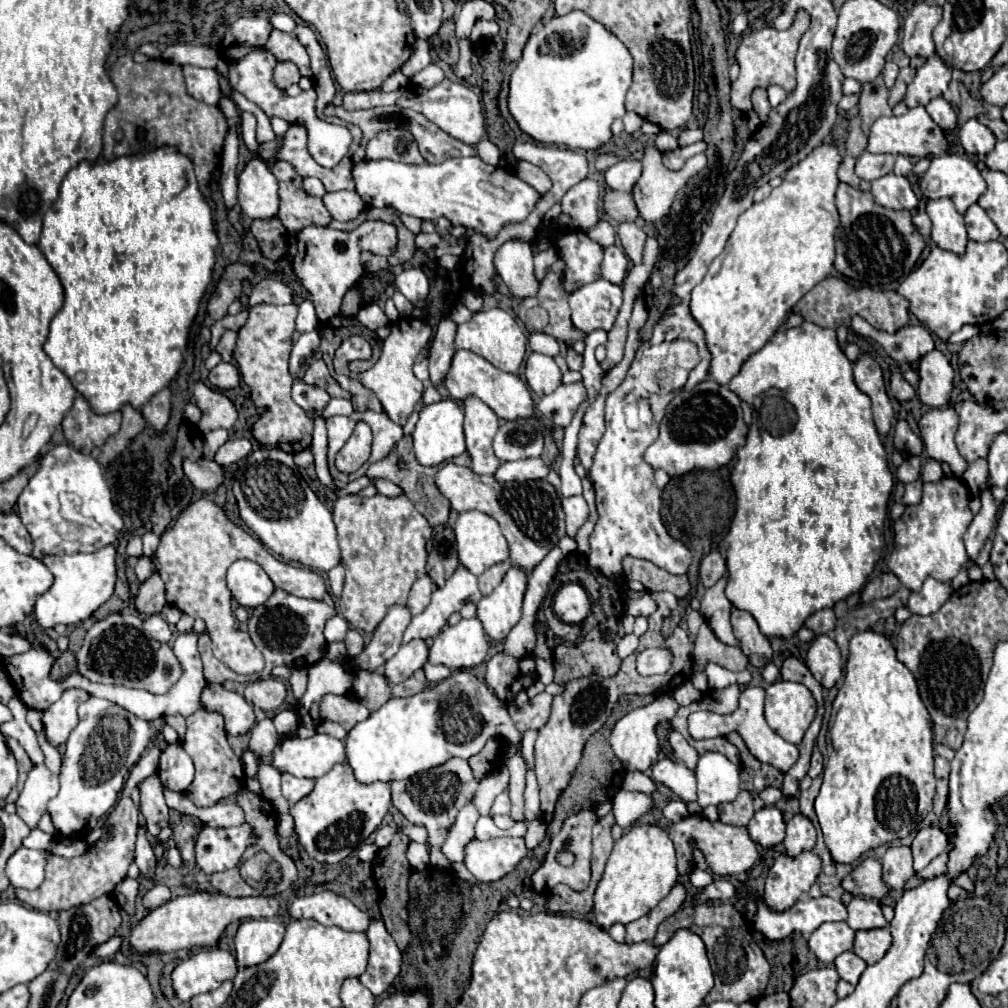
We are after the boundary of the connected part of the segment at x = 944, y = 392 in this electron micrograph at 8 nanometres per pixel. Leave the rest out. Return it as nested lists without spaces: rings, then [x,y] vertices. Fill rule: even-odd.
[[[932,350],[920,358],[918,396],[930,408],[948,406],[954,390],[954,368],[940,350]]]

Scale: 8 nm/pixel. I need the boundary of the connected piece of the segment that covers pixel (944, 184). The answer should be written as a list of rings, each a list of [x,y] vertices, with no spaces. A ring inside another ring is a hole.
[[[956,154],[934,156],[918,186],[930,200],[950,198],[960,214],[966,214],[968,206],[986,192],[986,182],[976,164]],[[926,184],[929,184],[929,188],[926,188]]]

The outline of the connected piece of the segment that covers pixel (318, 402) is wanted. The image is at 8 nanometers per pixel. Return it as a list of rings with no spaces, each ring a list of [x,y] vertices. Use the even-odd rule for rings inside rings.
[[[298,378],[294,380],[294,386],[292,386],[292,398],[304,410],[320,410],[330,400],[326,390],[318,388],[318,386],[308,386]]]

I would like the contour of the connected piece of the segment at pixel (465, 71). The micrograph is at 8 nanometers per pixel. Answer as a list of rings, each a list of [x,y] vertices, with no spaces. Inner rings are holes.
[[[459,39],[459,45],[460,60],[458,60],[458,64],[456,64],[456,76],[458,76],[458,78],[462,78],[462,80],[466,80],[466,78],[472,74],[472,44],[467,39]]]

